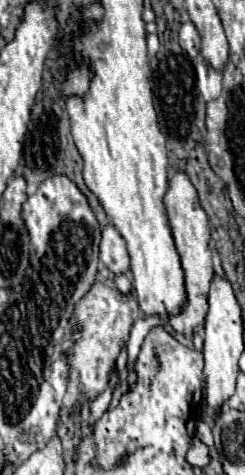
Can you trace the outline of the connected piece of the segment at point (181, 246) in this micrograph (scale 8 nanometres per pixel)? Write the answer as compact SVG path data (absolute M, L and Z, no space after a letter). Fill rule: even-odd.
M176 170L168 182L168 190L164 194L164 206L166 206L166 214L168 214L168 222L170 222L170 230L176 242L176 250L180 254L180 262L184 268L184 276L186 276L186 292L188 292L188 304L184 308L184 312L176 318L170 320L172 328L184 336L192 336L194 328L198 324L204 322L206 310L208 310L208 302L206 302L206 294L210 288L210 278L212 278L212 250L210 250L210 226L208 226L208 216L200 206L200 198L196 188L192 186L190 178L182 172Z

